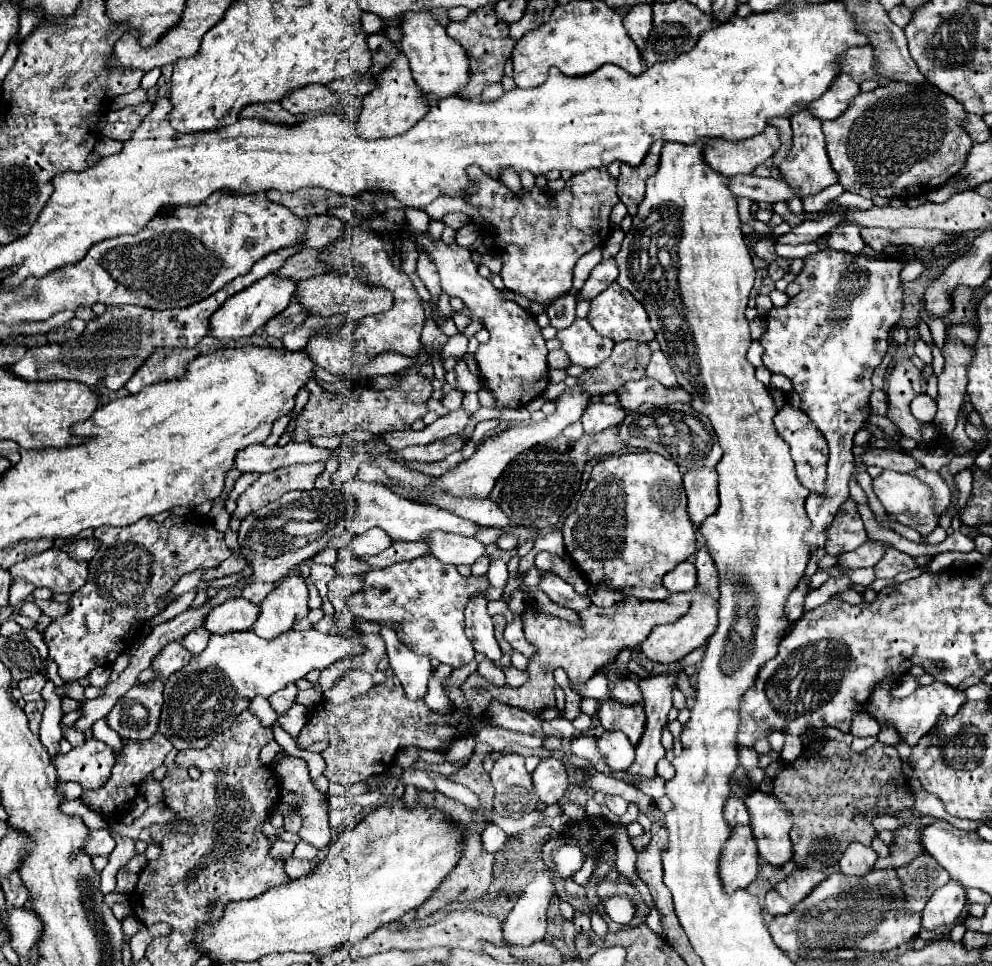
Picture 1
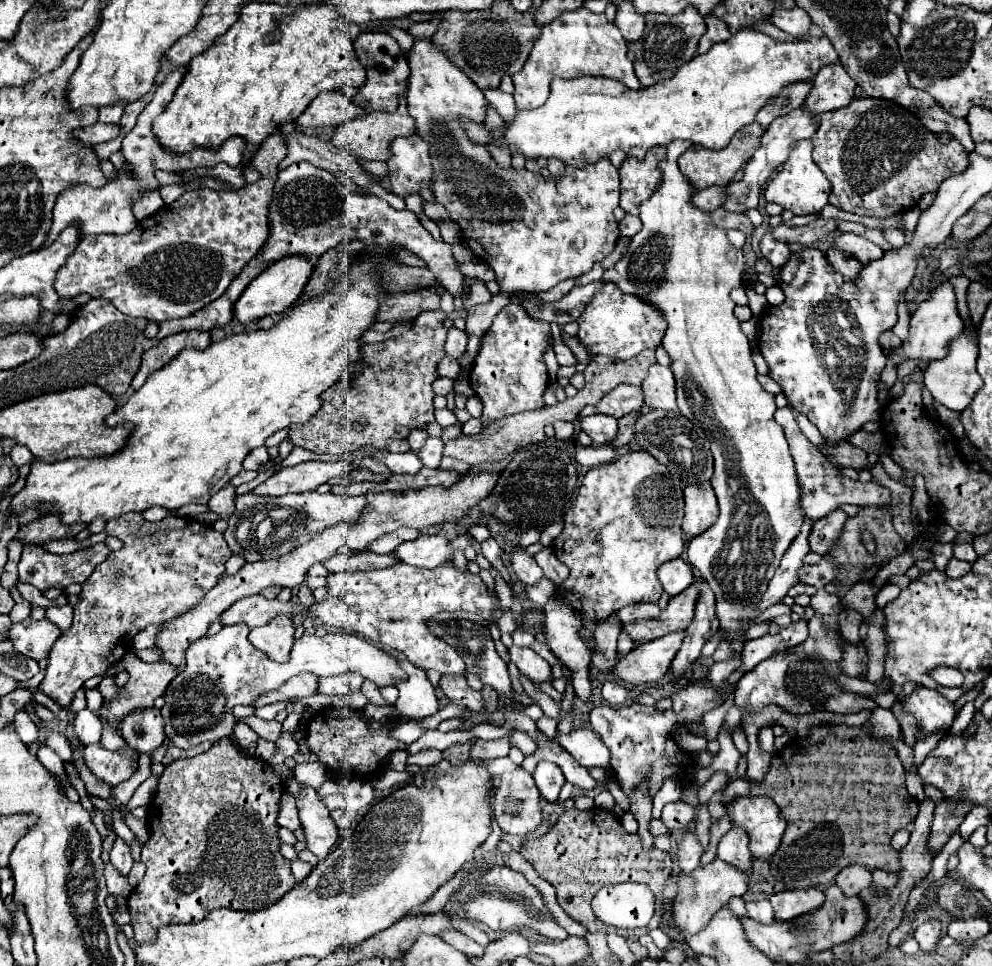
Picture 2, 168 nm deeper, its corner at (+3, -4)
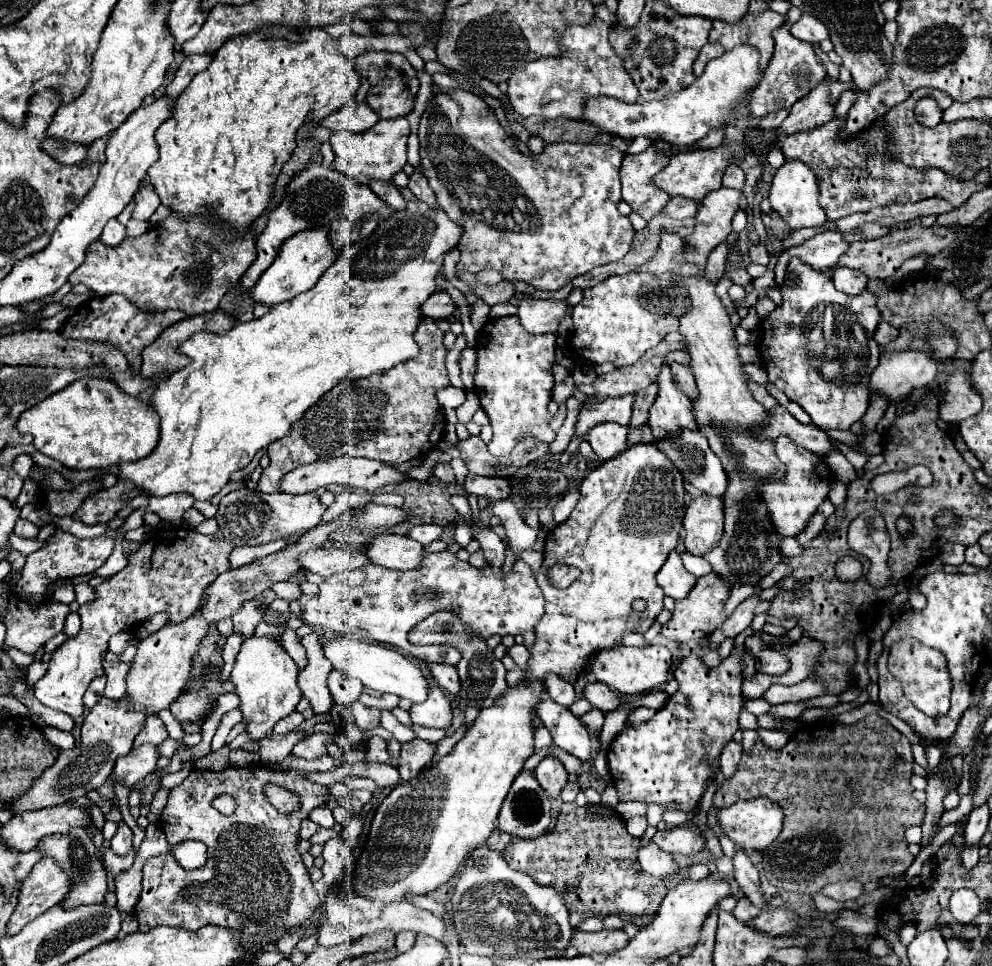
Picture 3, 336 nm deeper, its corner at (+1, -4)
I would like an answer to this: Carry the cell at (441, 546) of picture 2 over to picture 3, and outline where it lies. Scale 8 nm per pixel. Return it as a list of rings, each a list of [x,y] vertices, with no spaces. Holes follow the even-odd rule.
[[[379,534],[375,536],[363,552],[371,564],[393,568],[393,570],[411,570],[417,568],[423,560],[423,546],[409,536],[399,534]]]

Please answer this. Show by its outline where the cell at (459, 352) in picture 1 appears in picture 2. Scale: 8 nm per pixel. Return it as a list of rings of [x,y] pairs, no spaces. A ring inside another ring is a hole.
[[[415,38],[413,48],[407,52],[407,60],[409,60],[409,68],[411,68],[409,86],[407,86],[407,106],[409,106],[409,114],[415,118],[417,134],[425,136],[425,140],[429,140],[429,146],[433,148],[433,170],[437,172],[437,176],[433,176],[433,194],[435,194],[437,202],[441,202],[441,204],[447,208],[449,216],[461,226],[461,232],[463,232],[467,244],[471,246],[471,250],[473,250],[483,262],[487,262],[487,264],[493,268],[493,272],[495,272],[495,276],[497,276],[497,284],[501,286],[501,294],[493,296],[489,304],[477,306],[477,314],[475,314],[475,316],[467,316],[467,334],[483,336],[483,334],[489,330],[489,326],[491,326],[491,322],[493,322],[493,316],[495,316],[505,304],[509,304],[511,296],[515,296],[517,292],[547,292],[547,290],[551,290],[553,286],[557,286],[561,280],[575,278],[575,276],[581,276],[581,274],[589,272],[589,270],[593,268],[595,262],[601,262],[601,260],[615,248],[615,244],[617,244],[617,240],[619,240],[619,228],[617,228],[617,220],[613,218],[613,210],[619,206],[619,172],[617,172],[617,168],[611,166],[609,158],[599,160],[597,164],[591,164],[589,168],[567,168],[565,176],[561,176],[561,178],[555,178],[555,176],[545,178],[543,174],[531,174],[529,170],[513,170],[513,168],[511,168],[511,170],[501,170],[501,168],[495,164],[495,160],[491,158],[491,154],[487,152],[487,148],[473,146],[473,142],[467,140],[467,136],[465,136],[461,124],[457,122],[457,116],[465,116],[465,118],[479,120],[479,122],[485,120],[487,100],[485,100],[483,92],[473,84],[473,80],[471,80],[465,72],[461,72],[461,70],[451,62],[451,58],[447,56],[447,52],[445,52],[441,46],[437,46],[431,38]]]

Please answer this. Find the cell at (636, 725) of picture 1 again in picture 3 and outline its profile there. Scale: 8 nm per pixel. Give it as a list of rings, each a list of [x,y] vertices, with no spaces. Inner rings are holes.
[[[689,654],[677,666],[677,670],[673,672],[675,680],[679,682],[677,692],[667,700],[663,708],[657,710],[657,714],[651,720],[639,726],[625,724],[625,728],[613,738],[607,750],[609,774],[613,778],[619,802],[629,802],[629,800],[639,800],[645,804],[655,802],[655,804],[679,808],[685,812],[691,812],[697,808],[709,782],[717,778],[719,756],[723,746],[731,742],[733,734],[739,730],[737,716],[745,702],[741,694],[741,668],[743,664],[739,656],[725,658],[717,668],[705,668],[695,654]]]

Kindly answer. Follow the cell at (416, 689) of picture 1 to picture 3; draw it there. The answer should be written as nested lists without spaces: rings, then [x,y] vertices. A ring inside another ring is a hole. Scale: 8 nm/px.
[[[439,686],[431,688],[431,696],[423,704],[413,704],[409,714],[413,724],[427,728],[449,728],[453,720],[451,702],[445,698]]]

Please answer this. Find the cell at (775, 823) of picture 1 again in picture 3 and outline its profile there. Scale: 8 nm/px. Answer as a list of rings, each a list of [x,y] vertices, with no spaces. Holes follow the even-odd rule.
[[[769,798],[739,800],[717,812],[717,822],[727,838],[741,850],[765,850],[781,832],[783,810]]]

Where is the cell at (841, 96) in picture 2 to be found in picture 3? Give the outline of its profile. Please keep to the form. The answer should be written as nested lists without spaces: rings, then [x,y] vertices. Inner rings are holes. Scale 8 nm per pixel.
[[[829,78],[825,80],[825,84],[819,84],[807,96],[803,96],[803,100],[797,100],[785,122],[779,126],[779,130],[789,136],[797,132],[809,132],[831,120],[835,108],[829,104],[827,86],[829,86]]]

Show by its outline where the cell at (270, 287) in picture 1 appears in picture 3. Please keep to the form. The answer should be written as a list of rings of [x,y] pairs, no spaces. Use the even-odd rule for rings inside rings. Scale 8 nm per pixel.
[[[315,226],[293,234],[291,238],[287,238],[285,244],[281,244],[275,262],[257,280],[253,290],[253,300],[267,306],[275,306],[295,298],[301,292],[307,292],[321,278],[321,274],[335,262],[335,258],[337,256],[333,252],[327,226]]]

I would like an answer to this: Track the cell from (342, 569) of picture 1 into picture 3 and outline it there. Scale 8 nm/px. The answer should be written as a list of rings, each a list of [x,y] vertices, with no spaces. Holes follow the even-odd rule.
[[[277,582],[273,586],[273,590],[275,590],[277,598],[283,598],[287,602],[293,602],[293,600],[297,600],[301,596],[301,590],[299,590],[297,582]]]

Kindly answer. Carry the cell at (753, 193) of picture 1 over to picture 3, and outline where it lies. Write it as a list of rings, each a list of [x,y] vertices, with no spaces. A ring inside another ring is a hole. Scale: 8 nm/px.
[[[675,196],[675,198],[671,198],[671,200],[667,202],[667,206],[661,210],[661,214],[669,216],[669,218],[683,220],[683,218],[695,216],[697,208],[699,208],[699,204],[695,204],[695,202],[687,200],[687,198],[679,198],[679,196]]]

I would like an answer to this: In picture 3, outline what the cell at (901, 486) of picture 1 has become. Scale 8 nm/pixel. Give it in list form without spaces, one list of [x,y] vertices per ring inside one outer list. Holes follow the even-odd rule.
[[[781,436],[775,442],[775,454],[785,464],[785,478],[763,484],[759,488],[759,496],[763,496],[763,502],[767,504],[775,530],[781,536],[797,536],[805,528],[807,520],[815,514],[819,504],[827,498],[827,494],[831,490],[829,474],[825,470],[823,458],[811,454],[809,450],[799,448],[797,444],[791,444],[791,440],[787,440],[787,436]]]

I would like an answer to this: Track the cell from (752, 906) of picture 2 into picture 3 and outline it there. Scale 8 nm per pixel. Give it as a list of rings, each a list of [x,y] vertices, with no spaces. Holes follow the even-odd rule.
[[[745,896],[743,898],[739,898],[739,902],[737,902],[737,906],[733,908],[733,912],[731,912],[739,922],[747,922],[747,920],[753,920],[757,914],[759,914],[759,908],[755,908]]]

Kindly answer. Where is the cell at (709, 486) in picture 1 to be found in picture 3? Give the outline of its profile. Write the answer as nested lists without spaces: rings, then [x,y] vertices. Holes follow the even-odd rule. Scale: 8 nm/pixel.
[[[699,496],[699,500],[691,500],[687,514],[683,518],[683,528],[685,528],[685,538],[683,544],[689,554],[693,556],[703,556],[711,548],[715,548],[723,536],[723,504],[721,498],[713,496]]]

